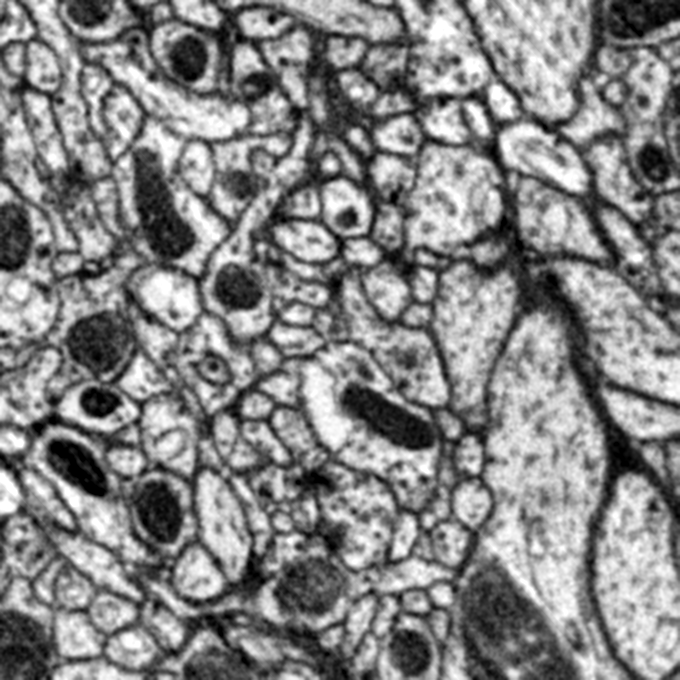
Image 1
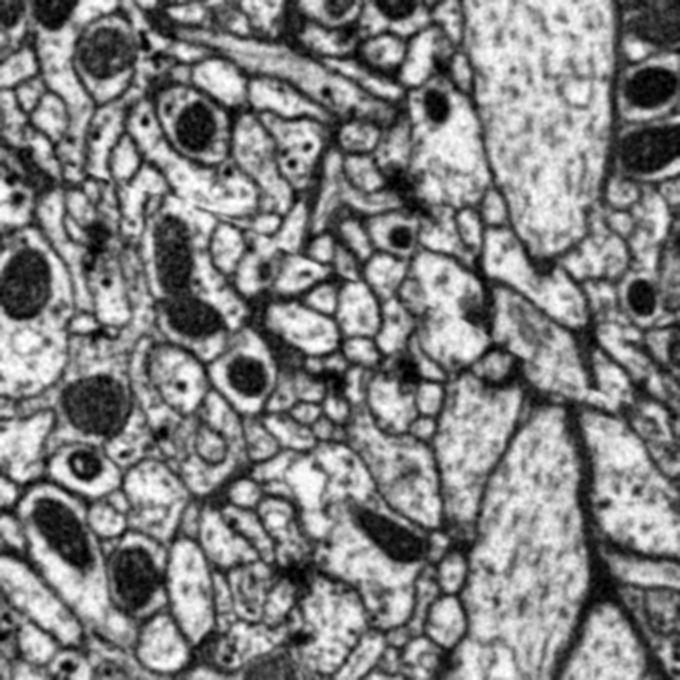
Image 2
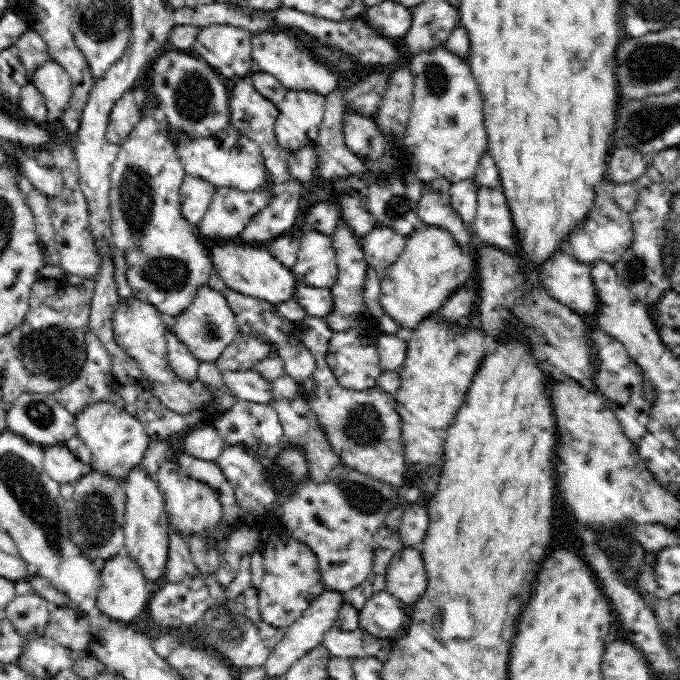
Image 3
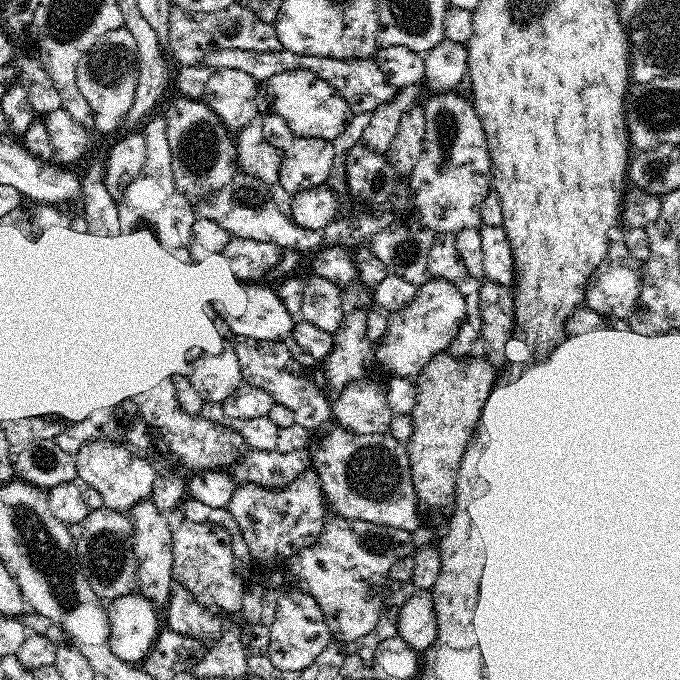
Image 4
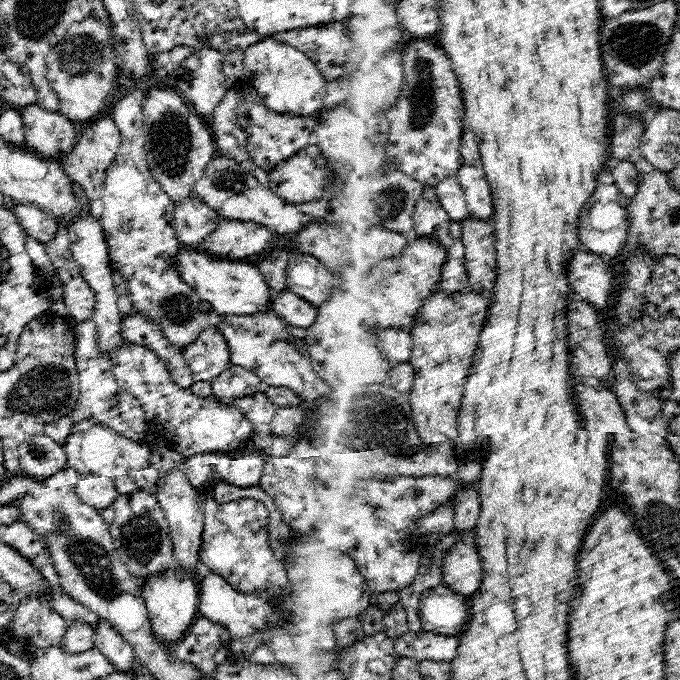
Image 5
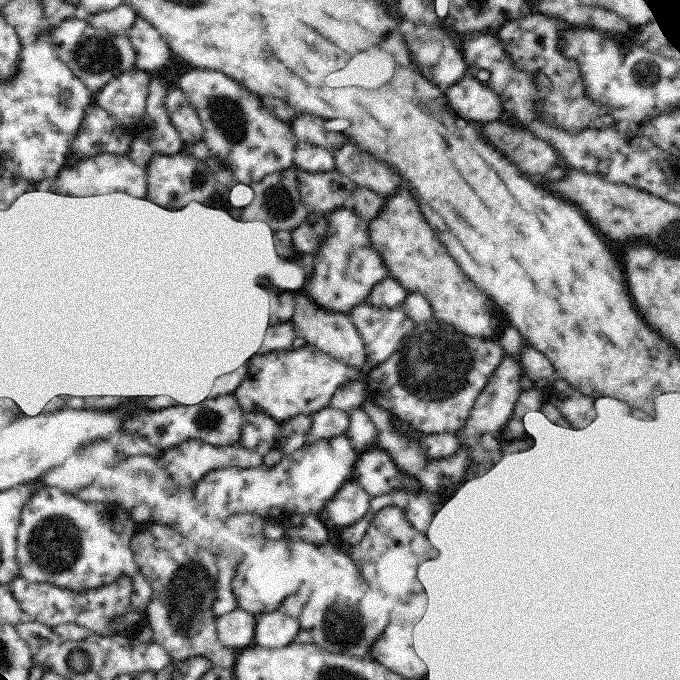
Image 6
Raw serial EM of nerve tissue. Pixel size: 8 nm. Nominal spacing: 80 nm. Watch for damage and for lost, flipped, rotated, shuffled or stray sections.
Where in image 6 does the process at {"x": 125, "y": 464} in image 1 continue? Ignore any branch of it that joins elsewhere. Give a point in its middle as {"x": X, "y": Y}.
{"x": 274, "y": 629}

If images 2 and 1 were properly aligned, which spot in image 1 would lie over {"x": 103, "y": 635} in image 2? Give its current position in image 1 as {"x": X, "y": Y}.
{"x": 136, "y": 567}

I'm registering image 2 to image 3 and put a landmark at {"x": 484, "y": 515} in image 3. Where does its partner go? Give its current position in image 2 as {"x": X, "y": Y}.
{"x": 523, "y": 559}

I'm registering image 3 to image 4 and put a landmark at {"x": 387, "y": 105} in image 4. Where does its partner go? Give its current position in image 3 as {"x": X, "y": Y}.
{"x": 377, "y": 59}

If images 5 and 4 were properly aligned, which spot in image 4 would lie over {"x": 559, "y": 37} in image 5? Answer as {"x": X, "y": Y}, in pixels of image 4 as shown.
{"x": 585, "y": 100}

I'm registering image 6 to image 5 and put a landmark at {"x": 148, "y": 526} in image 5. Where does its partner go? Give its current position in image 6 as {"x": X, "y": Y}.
{"x": 346, "y": 614}

